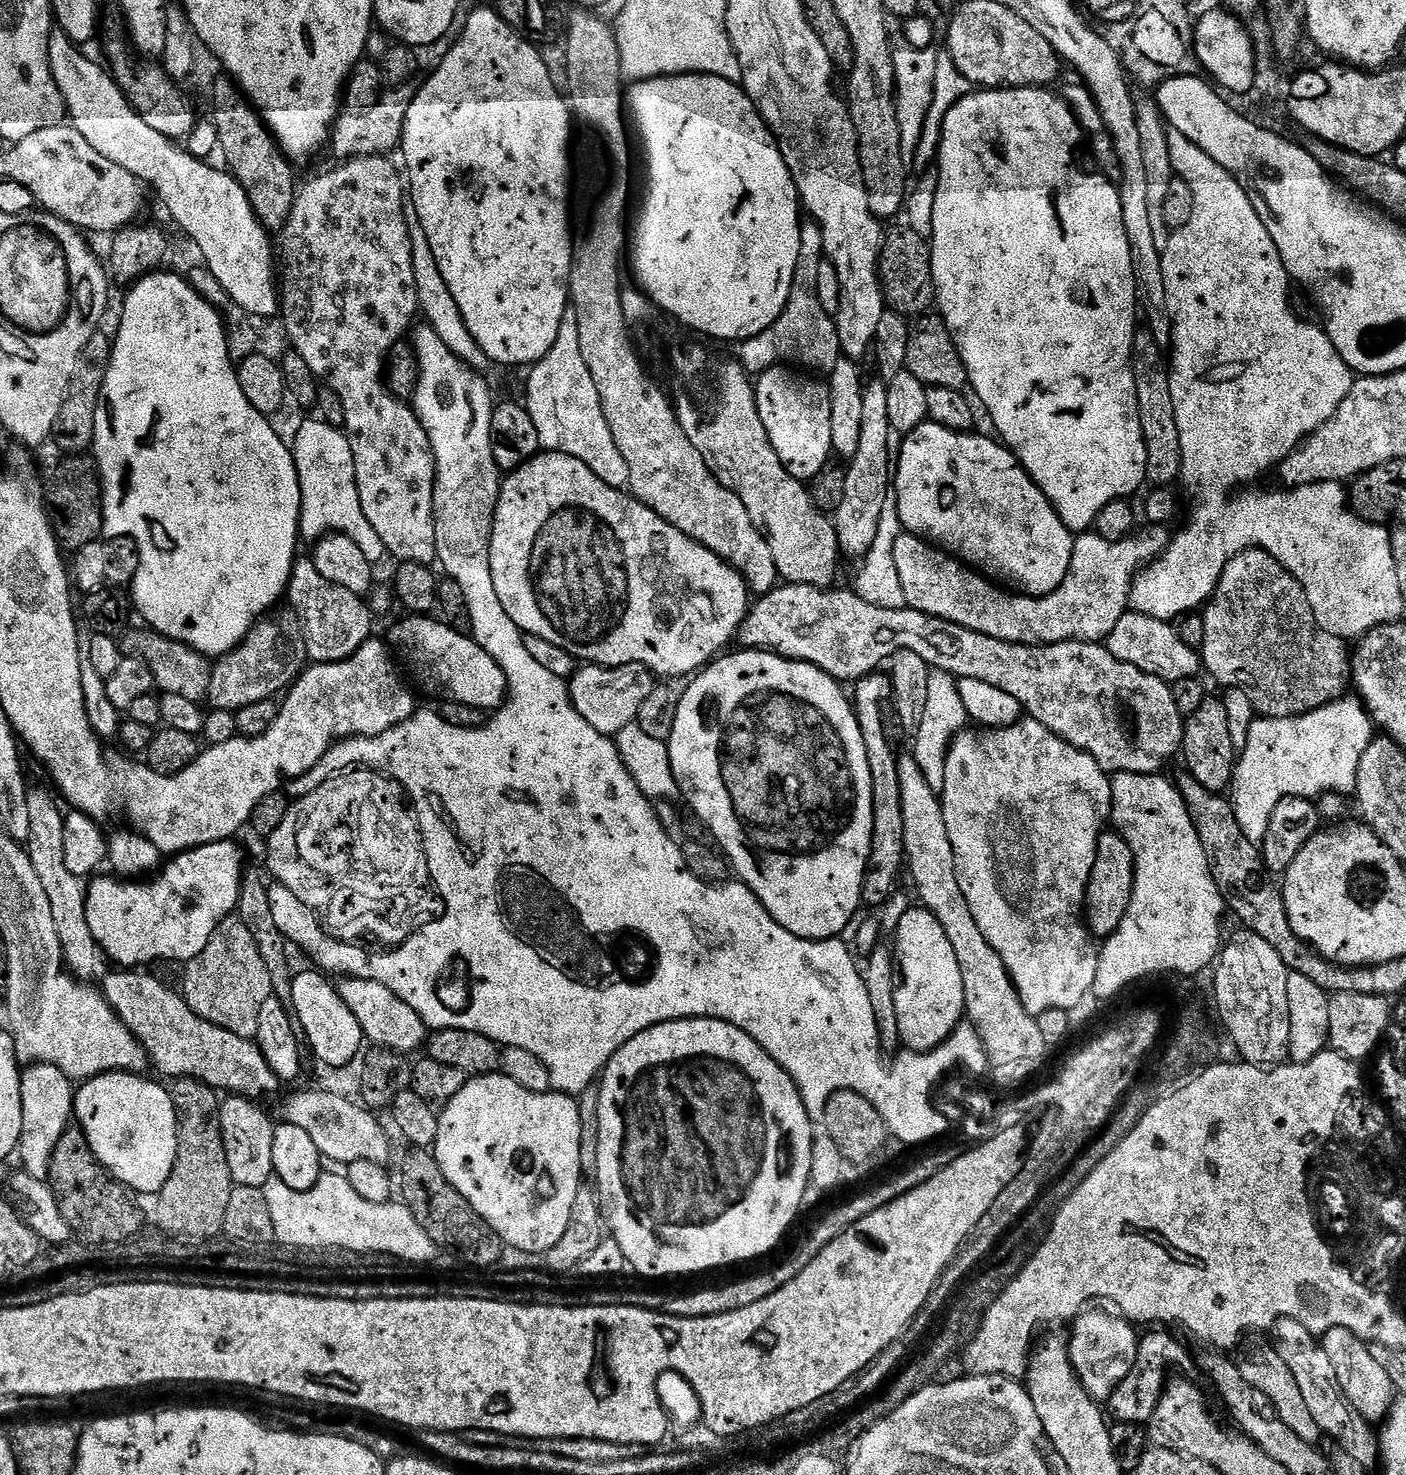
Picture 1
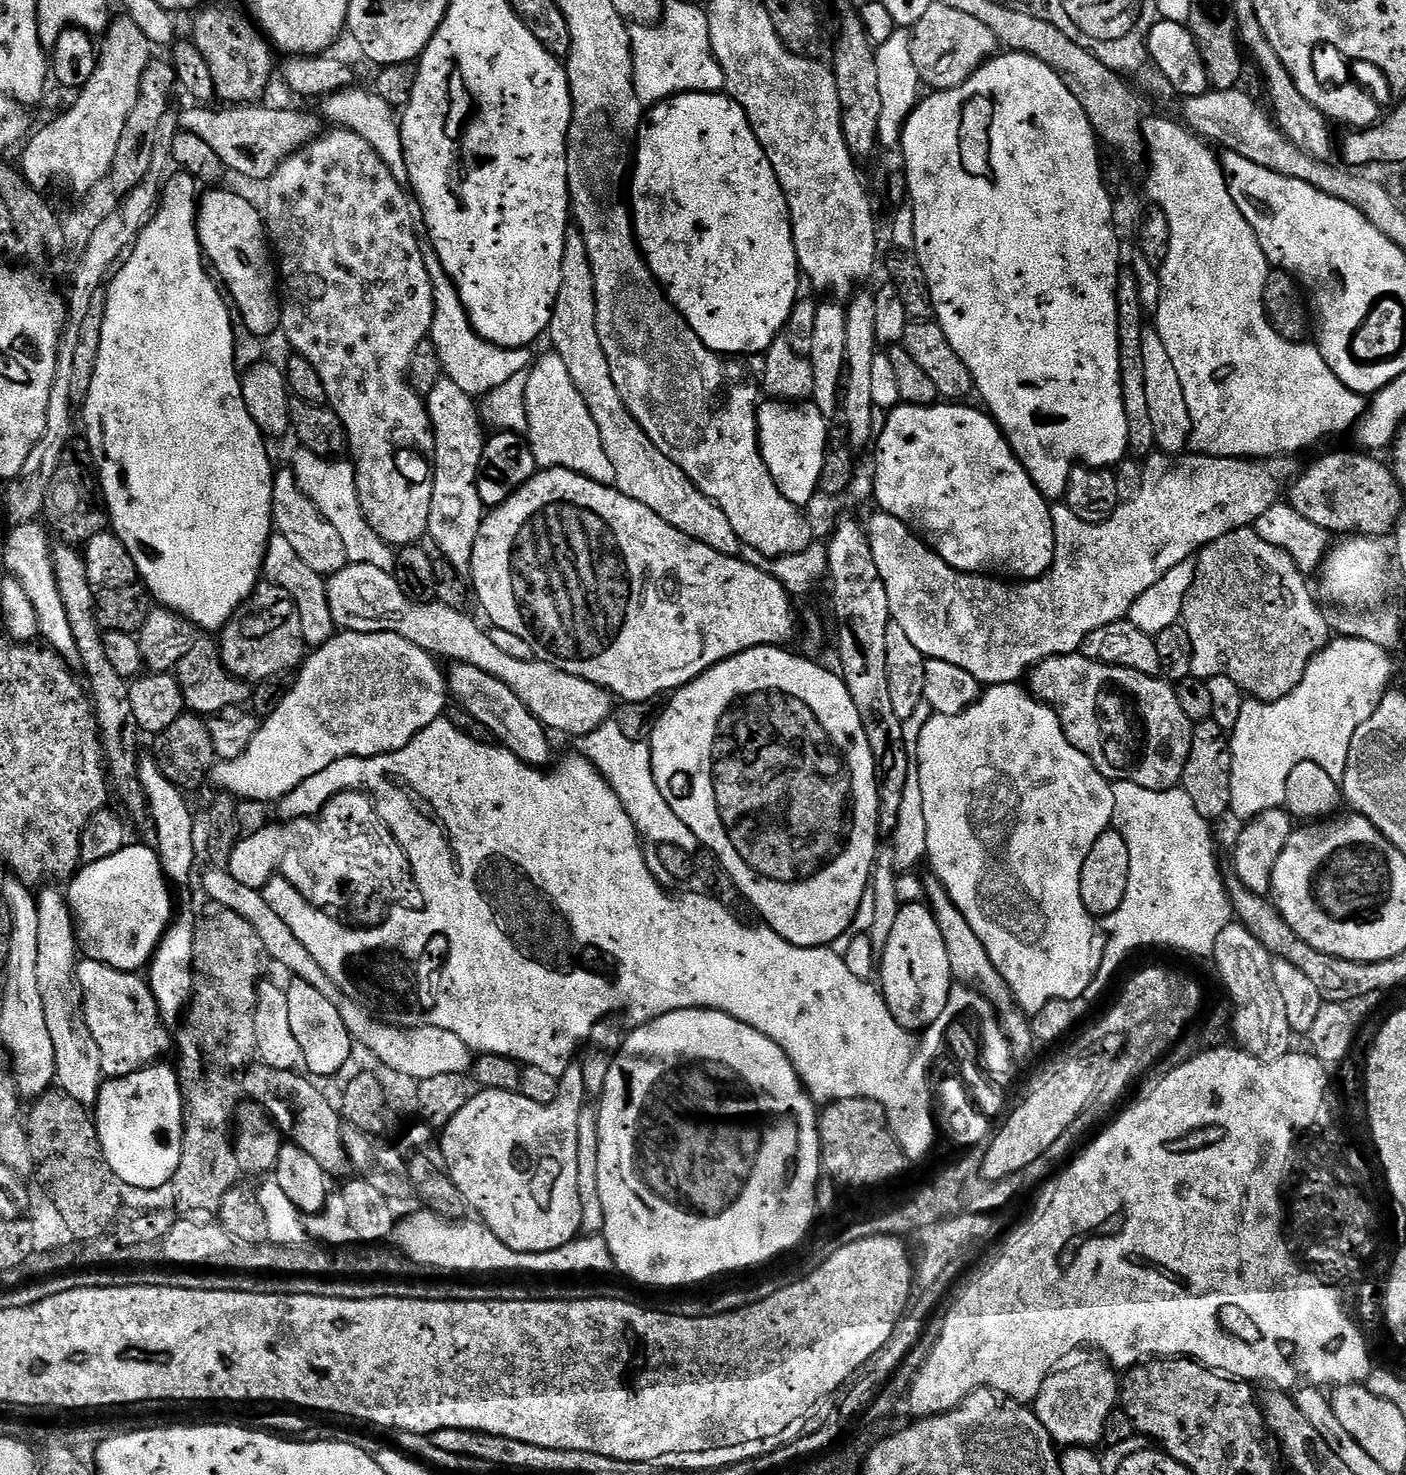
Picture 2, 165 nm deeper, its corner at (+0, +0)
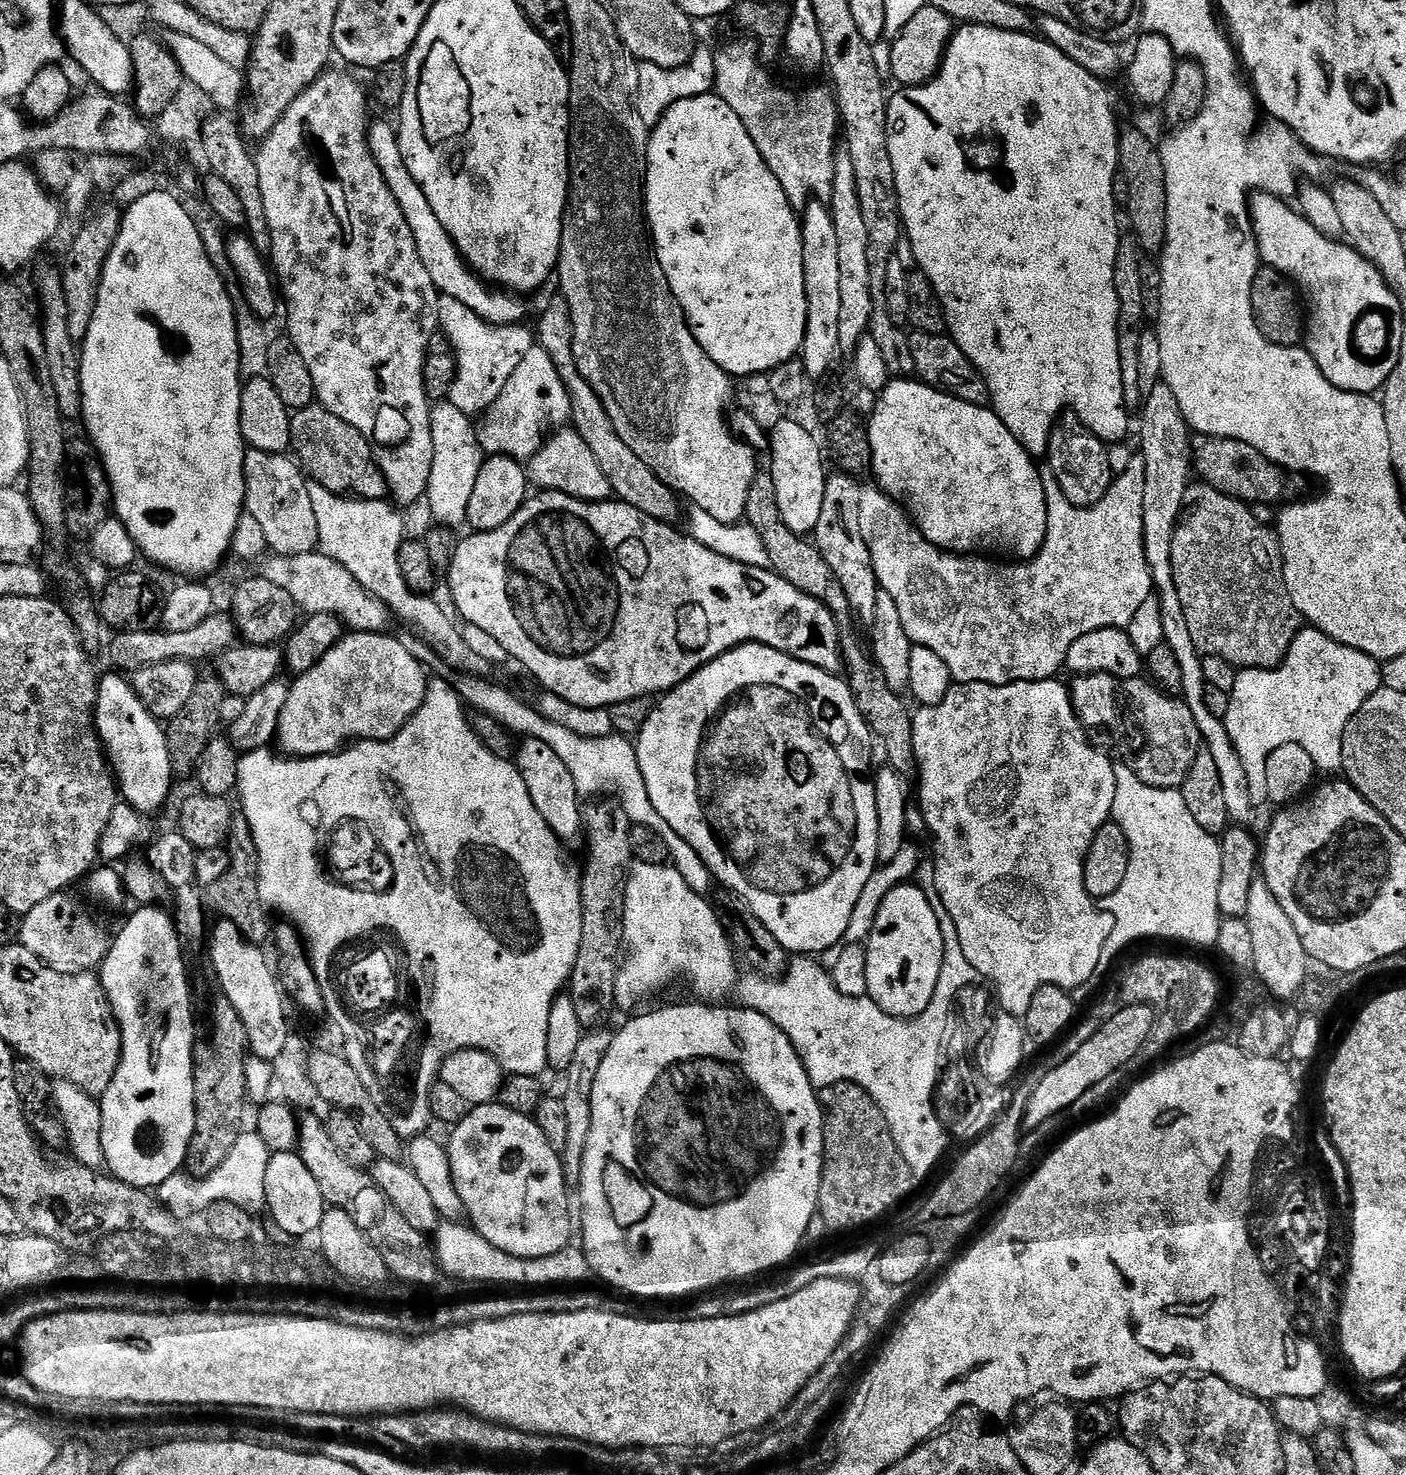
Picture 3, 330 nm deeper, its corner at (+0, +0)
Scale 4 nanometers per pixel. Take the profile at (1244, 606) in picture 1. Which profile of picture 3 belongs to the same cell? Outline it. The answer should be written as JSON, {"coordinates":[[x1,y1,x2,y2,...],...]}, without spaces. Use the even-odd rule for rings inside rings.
{"coordinates":[[1207,486,1199,487,1189,487,1186,497,1187,503,1196,505,1193,506,1192,513,1189,516,1187,513,1177,523,1176,533,1172,539,1172,577,1174,578,1174,586,1178,590,1178,598,1182,602,1182,614,1186,618,1186,626,1190,630,1190,638,1201,657,1217,656,1218,659,1225,660,1228,664,1233,664,1233,669,1276,668,1284,661,1284,657,1288,655,1290,646,1302,627,1300,611,1294,606,1294,602,1288,593,1288,588,1284,585,1279,539,1271,527,1263,528,1260,525,1259,518,1254,513,1248,512,1252,510,1250,510,1249,505,1245,501,1235,500,1233,496,1223,496,1221,492,1215,492]]}

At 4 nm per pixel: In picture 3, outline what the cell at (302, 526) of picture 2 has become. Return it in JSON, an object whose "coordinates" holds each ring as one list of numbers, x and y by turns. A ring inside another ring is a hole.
{"coordinates":[[249,451,244,457,246,512,258,520,267,547,277,556,293,556,317,551,318,519,311,501,312,488,303,468,291,455]]}

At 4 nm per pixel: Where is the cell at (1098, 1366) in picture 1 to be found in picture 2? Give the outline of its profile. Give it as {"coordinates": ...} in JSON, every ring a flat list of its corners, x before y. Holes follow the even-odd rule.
{"coordinates":[[1107,1363,1080,1364,1077,1368,1057,1370,1042,1382,1042,1390,1034,1401,1036,1417,1060,1446,1096,1446,1104,1438,1106,1418,1118,1404,1118,1376]]}

